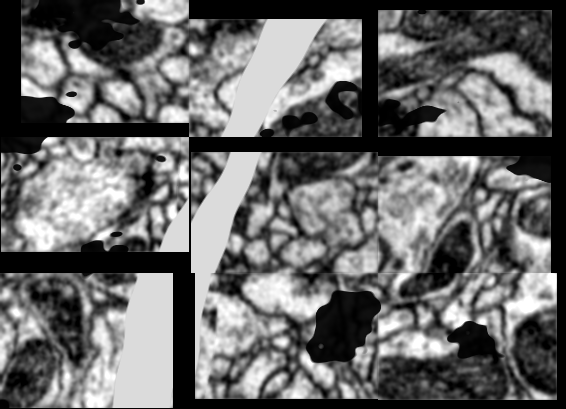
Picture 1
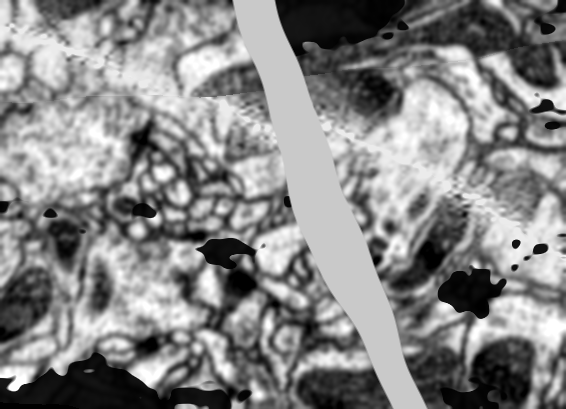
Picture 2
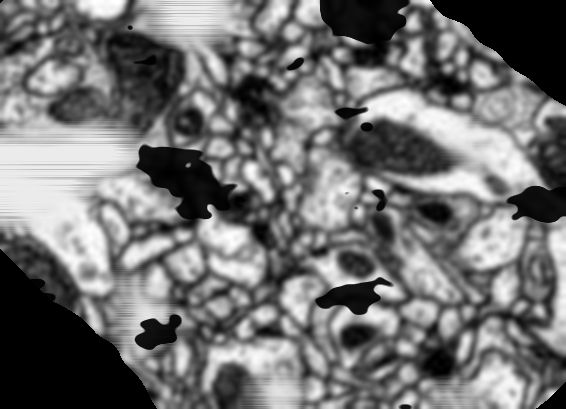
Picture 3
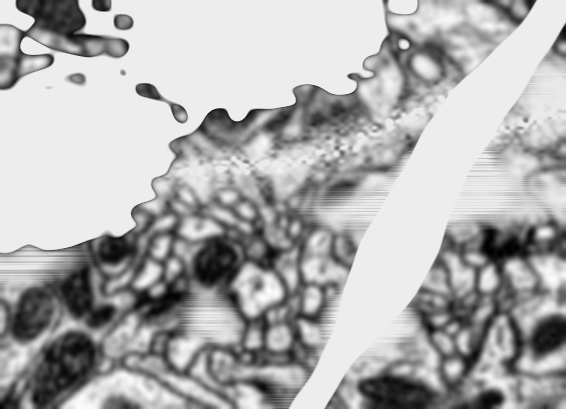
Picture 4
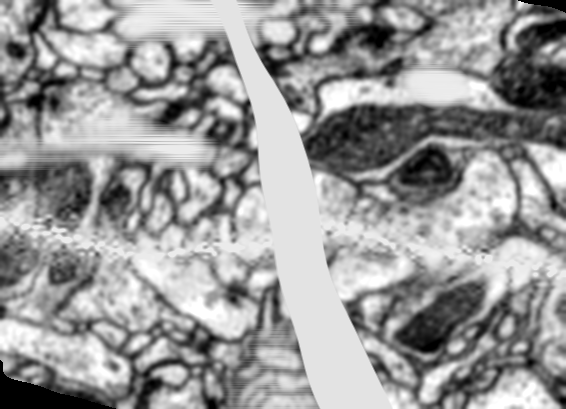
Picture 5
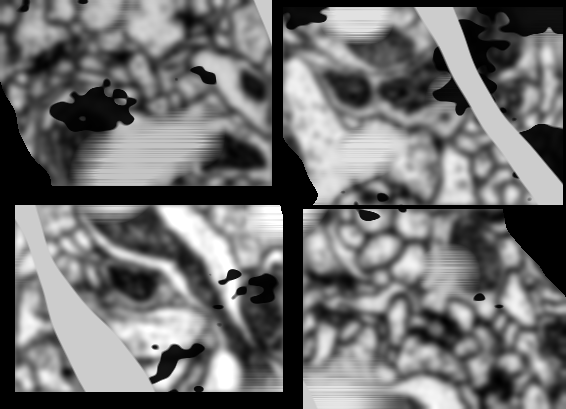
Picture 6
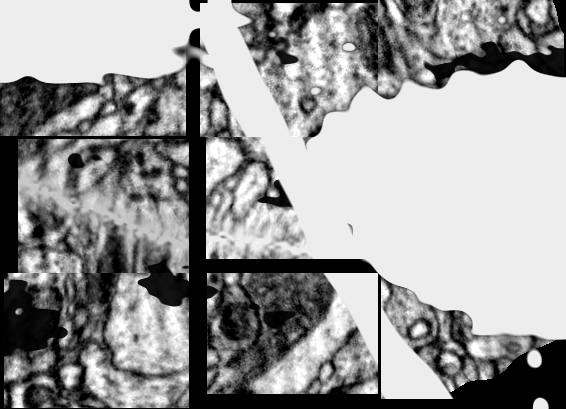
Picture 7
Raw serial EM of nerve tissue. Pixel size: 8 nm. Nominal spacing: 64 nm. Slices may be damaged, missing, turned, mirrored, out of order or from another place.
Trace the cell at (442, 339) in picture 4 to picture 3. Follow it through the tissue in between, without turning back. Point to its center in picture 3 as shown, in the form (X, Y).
(314, 387)

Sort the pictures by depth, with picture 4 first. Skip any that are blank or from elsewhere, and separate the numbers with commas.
4, 3, 6, 5, 1, 2, 7

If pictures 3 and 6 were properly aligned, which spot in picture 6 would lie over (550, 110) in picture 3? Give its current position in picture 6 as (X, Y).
(277, 256)

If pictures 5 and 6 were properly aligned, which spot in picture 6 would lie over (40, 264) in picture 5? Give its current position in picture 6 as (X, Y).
(383, 72)

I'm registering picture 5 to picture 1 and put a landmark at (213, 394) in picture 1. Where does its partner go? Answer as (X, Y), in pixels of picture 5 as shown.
(97, 352)

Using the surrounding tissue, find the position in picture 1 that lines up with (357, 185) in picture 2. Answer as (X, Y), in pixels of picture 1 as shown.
(371, 223)

